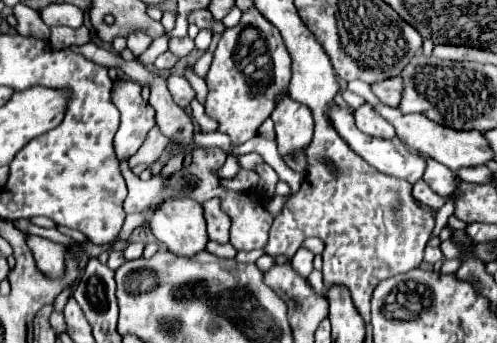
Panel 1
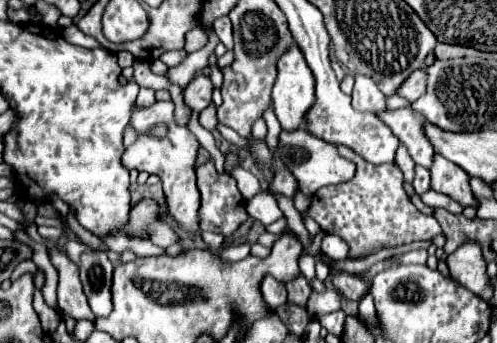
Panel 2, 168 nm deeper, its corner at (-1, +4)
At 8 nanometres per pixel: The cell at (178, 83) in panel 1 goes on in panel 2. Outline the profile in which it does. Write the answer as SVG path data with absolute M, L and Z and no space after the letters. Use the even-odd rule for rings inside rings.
M199 75L199 77L191 79L189 85L185 87L183 99L185 99L185 103L187 103L193 111L199 113L203 107L209 105L209 101L211 101L211 89L213 89L213 83L209 81L209 77Z

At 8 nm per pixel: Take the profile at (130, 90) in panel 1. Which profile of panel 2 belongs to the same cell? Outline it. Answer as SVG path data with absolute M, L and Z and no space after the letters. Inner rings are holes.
M155 101L149 107L139 107L133 105L131 111L131 121L129 125L135 129L137 133L137 141L133 145L129 145L123 153L123 165L127 169L133 169L137 163L137 171L145 171L145 173L153 173L161 179L163 183L163 191L165 191L165 209L167 215L177 221L177 225L193 235L199 233L199 189L195 185L195 159L197 159L197 149L199 149L199 141L195 139L195 135L187 129L175 123L173 117L173 103L171 101ZM155 125L167 125L167 135L165 137L155 137L151 131Z

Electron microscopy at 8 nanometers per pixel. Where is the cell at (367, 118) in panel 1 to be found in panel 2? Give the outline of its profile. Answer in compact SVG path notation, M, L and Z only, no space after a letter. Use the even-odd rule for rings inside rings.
M355 75L355 89L353 89L353 109L357 111L369 111L379 113L385 111L385 95L379 91L379 87L363 75Z

